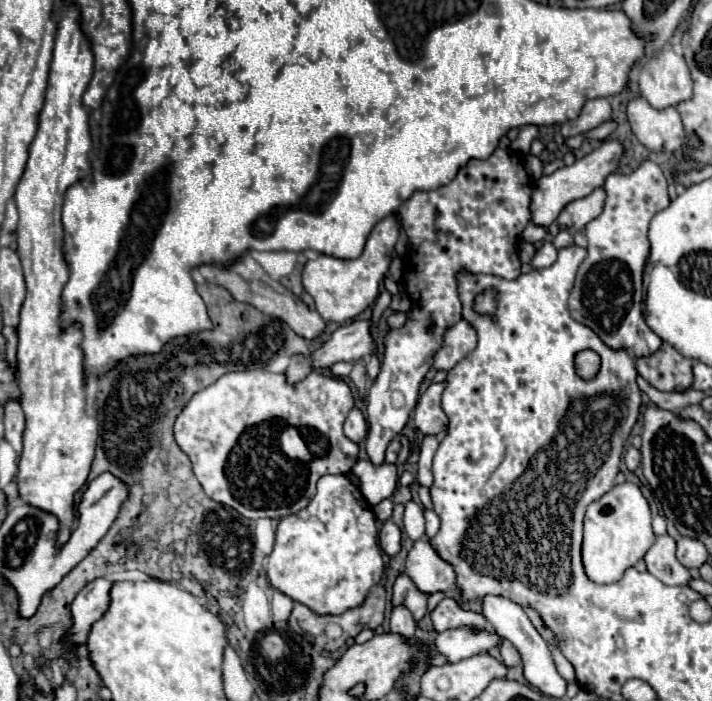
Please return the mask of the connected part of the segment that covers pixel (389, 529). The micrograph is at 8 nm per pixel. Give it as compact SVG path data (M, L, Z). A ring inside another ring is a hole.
M386 520L382 524L382 530L380 530L380 548L388 556L398 554L398 550L400 550L400 528L392 520Z

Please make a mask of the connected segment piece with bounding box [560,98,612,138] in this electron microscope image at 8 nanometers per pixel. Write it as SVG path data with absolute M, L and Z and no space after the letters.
M594 98L588 100L580 112L580 116L576 120L568 120L560 126L560 134L564 138L576 136L576 134L584 134L596 126L600 126L602 122L610 120L610 104L606 98Z

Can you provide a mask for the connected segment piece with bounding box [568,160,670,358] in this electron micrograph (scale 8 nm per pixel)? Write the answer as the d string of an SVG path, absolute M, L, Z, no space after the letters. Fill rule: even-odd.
M646 160L632 174L610 174L604 190L606 202L602 214L584 228L588 256L578 268L568 308L572 318L592 328L606 346L632 350L634 358L650 356L660 348L662 340L646 326L642 316L642 270L650 252L650 220L670 204L666 178L658 164Z

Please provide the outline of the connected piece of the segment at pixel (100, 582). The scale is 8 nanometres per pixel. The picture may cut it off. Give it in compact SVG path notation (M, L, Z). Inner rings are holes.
M98 578L90 584L86 584L74 598L74 602L70 606L72 626L62 636L62 642L72 656L78 656L78 648L84 646L90 626L106 612L108 602L110 602L110 596L108 596L110 586L112 586L112 582Z

